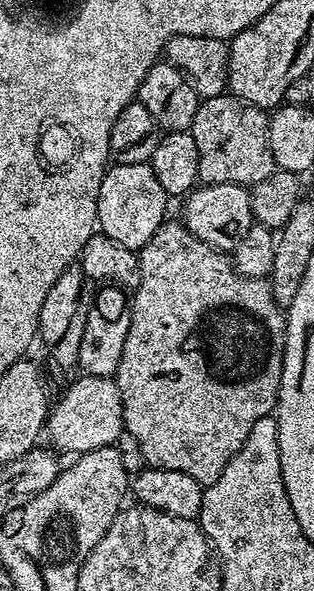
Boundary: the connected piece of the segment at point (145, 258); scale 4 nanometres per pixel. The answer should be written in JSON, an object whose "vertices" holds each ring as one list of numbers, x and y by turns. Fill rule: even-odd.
{"vertices":[[179,221,164,222,152,239,148,240,148,244,140,249,139,260,140,284,132,294,128,340,124,340,124,356,120,356,116,375,122,401,122,425,125,433,136,436,136,444,140,444,140,452,144,452,147,467,184,472,184,476,192,476,192,480,196,480,205,488,220,480,220,472,224,472,224,468,228,468,228,460,232,460,232,456,236,456,236,452,244,448,244,440,248,440,248,432,252,432,256,420,269,418,275,413,286,347,286,316,273,299,269,281,258,276,244,277,235,269,233,261,225,253,214,250,198,237,192,236,190,230]]}

